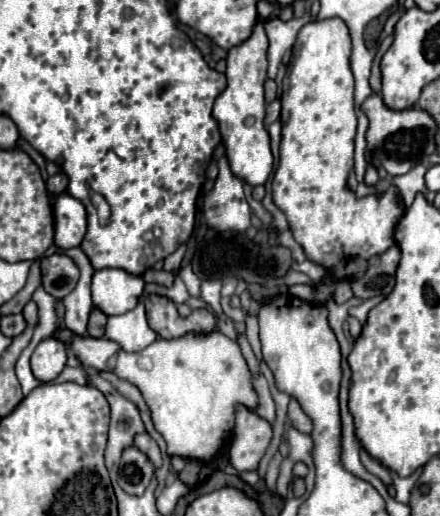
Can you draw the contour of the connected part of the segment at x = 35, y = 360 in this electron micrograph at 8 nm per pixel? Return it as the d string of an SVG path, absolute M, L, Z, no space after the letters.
M55 337L43 339L31 355L31 369L37 379L53 381L67 361L67 347Z

